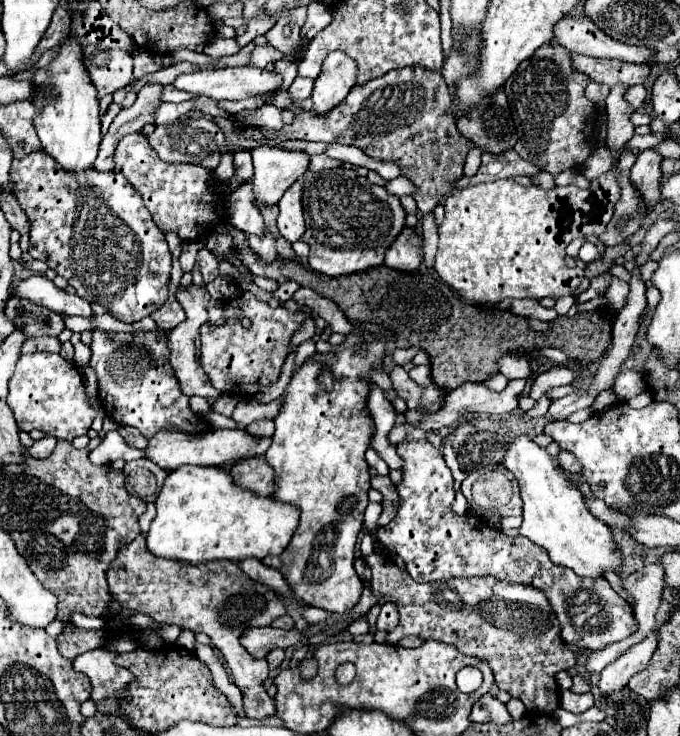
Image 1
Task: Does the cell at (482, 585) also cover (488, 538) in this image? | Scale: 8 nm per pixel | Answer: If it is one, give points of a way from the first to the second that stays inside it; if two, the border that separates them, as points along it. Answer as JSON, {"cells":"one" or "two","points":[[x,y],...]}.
{"cells":"two","points":[[428,582],[441,582],[442,580],[450,580],[450,578],[494,576],[498,580],[508,581],[512,584],[527,584],[537,588]]}

